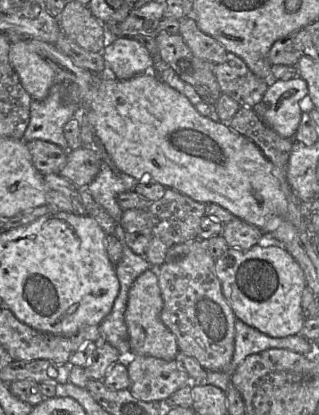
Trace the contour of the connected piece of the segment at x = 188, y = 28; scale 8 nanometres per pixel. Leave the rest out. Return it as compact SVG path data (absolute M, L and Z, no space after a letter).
M192 16L180 20L179 34L196 57L214 64L225 60L227 50L213 37L202 32Z

